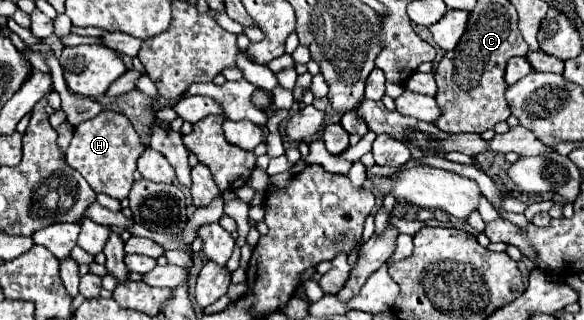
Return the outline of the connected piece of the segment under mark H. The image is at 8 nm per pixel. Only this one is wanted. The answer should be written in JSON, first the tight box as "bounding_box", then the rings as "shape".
{"bounding_box":[66,110,144,200],"shape":[[[104,110],[96,118],[86,120],[86,122],[82,122],[82,124],[78,124],[74,128],[74,138],[70,142],[70,148],[66,150],[66,162],[84,176],[84,180],[90,184],[90,188],[94,192],[104,192],[104,194],[108,194],[108,196],[112,196],[116,200],[124,200],[128,196],[128,192],[130,192],[132,182],[134,182],[132,174],[136,170],[136,160],[140,158],[142,152],[144,152],[144,146],[142,146],[138,134],[134,132],[130,120],[124,114]]]}

